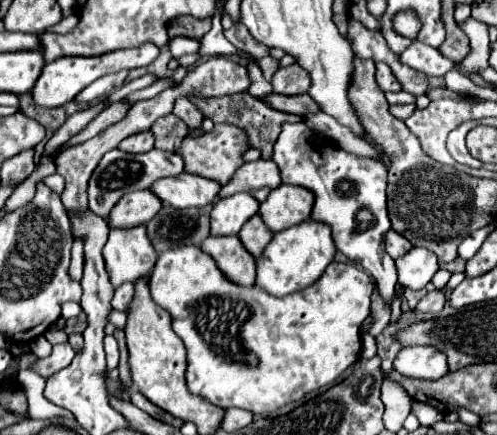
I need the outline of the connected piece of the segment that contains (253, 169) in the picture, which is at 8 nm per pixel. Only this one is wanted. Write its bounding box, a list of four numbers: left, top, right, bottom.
[217,159,281,203]

